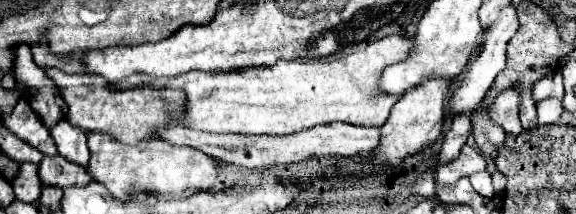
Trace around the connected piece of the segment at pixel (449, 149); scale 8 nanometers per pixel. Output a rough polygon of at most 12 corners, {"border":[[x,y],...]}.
{"border":[[472,112],[454,118],[436,164],[456,160],[472,132]]}

